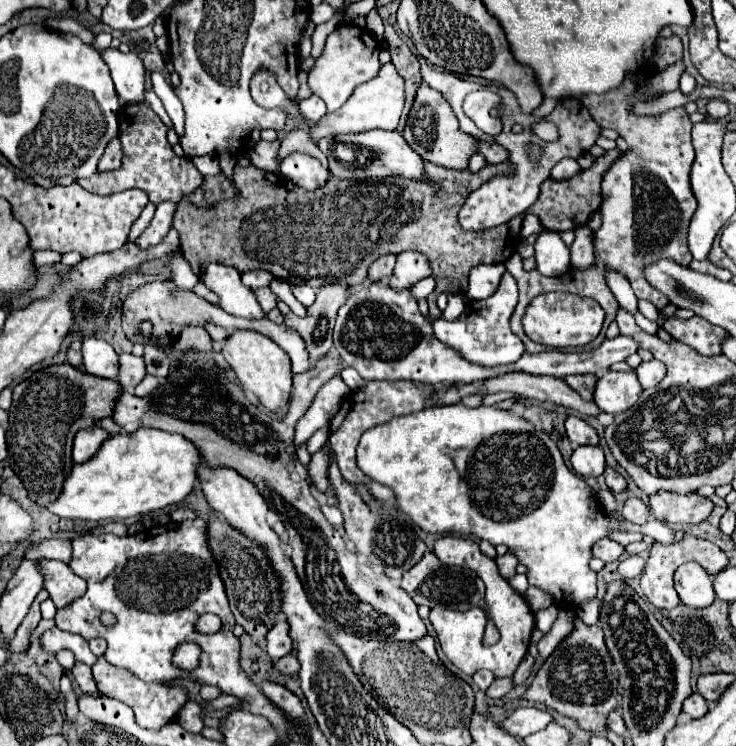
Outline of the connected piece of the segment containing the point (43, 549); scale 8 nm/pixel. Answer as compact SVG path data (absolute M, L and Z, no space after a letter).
M51 538L51 540L43 540L37 548L27 548L25 556L27 558L47 558L47 560L61 560L65 564L69 564L71 560L71 540L63 540L63 538Z

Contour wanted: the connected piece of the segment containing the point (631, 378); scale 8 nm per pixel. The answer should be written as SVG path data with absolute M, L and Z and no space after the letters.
M607 372L599 378L595 388L595 404L609 414L629 410L641 392L635 372Z

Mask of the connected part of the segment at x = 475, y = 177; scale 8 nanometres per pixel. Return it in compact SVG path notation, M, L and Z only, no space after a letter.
M425 162L425 172L431 180L441 184L439 194L433 192L433 186L427 182L415 182L405 178L369 178L369 180L341 180L331 178L329 184L321 190L307 192L281 176L279 172L263 172L251 164L251 186L241 186L241 196L235 200L219 202L211 208L195 208L189 198L183 198L177 204L173 228L181 236L181 248L191 264L193 272L203 278L205 268L211 262L223 262L237 268L241 274L249 270L267 270L277 280L285 280L289 284L323 284L323 282L339 282L345 286L361 284L367 278L367 268L373 260L385 254L401 254L405 250L423 252L433 268L433 276L437 282L435 292L427 298L429 300L429 316L439 318L441 310L437 308L435 300L441 292L447 294L465 294L467 292L467 278L469 270L479 264L497 264L511 258L517 250L517 236L521 232L521 218L509 220L509 224L483 230L483 232L465 232L457 220L457 212L465 202L469 192L477 190L481 184L499 176L501 172L511 172L513 166L509 162L491 166L487 164L479 172L469 170L447 170Z

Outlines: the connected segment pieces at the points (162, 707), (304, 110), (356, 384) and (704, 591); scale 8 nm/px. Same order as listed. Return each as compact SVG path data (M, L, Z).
M99 656L91 668L93 668L93 678L97 682L99 692L109 696L109 698L117 698L117 700L125 702L127 706L131 706L135 712L135 722L141 728L149 728L149 730L163 728L165 724L169 724L177 716L179 708L187 702L187 690L185 688L173 686L169 682L149 682L147 684L147 682L139 680L137 676L133 676L133 672L109 664L105 660L105 656Z
M311 96L307 100L299 100L299 112L309 122L319 122L327 114L325 102L319 96Z
M351 367L344 368L341 372L341 377L347 386L349 386L352 390L361 390L361 388L365 388L368 382L363 380L363 378L359 376L359 373Z
M687 562L677 568L675 590L681 602L691 608L707 608L715 600L711 578L697 562Z

